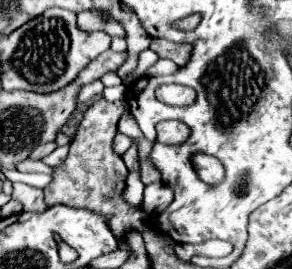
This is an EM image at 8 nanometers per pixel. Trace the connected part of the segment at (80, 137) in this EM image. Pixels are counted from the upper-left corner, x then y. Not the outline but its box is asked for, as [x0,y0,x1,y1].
[44,99,150,249]

